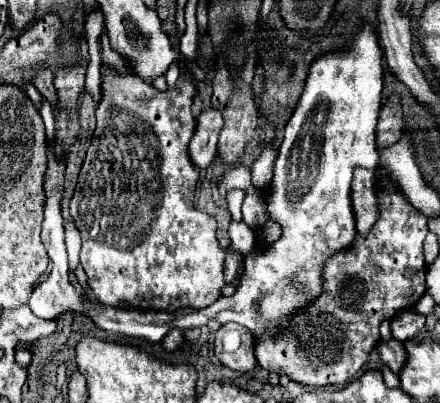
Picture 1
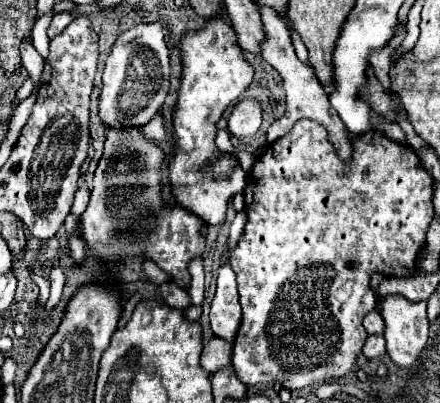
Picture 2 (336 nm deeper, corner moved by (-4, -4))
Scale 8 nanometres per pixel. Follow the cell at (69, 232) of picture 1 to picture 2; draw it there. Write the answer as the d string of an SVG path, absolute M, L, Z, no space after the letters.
M81 180L81 182L79 182L79 188L77 188L77 192L75 192L75 200L73 200L71 212L73 212L75 216L81 216L83 210L87 208L87 202L89 202L89 188L87 184Z

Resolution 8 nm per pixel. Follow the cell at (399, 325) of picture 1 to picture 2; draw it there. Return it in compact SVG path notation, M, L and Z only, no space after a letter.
M377 310L367 314L367 318L363 320L363 326L365 326L365 330L369 334L383 334L383 328L385 328L383 326L383 318L381 318L381 314Z

